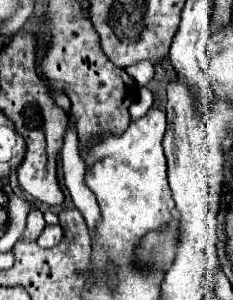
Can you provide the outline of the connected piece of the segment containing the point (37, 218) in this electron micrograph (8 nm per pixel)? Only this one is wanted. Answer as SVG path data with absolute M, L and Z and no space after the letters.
M33 208L31 214L29 214L29 218L27 218L27 228L25 228L25 232L21 234L19 240L37 240L39 234L43 232L43 228L45 228L43 212L39 208Z

